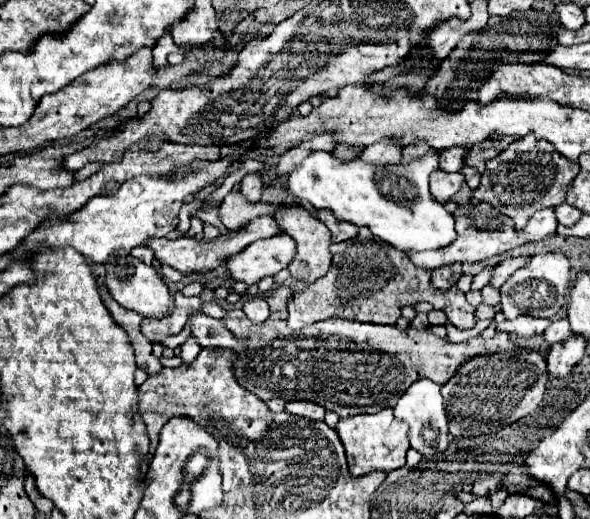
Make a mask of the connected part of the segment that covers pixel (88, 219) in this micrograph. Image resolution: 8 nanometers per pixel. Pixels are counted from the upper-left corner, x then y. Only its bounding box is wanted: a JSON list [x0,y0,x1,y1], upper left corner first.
[22,156,238,264]

